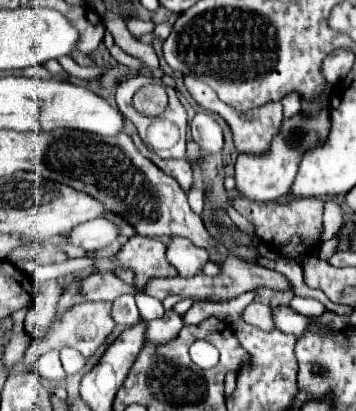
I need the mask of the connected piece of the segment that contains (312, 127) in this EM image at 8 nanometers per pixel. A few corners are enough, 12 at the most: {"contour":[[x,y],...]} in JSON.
{"contour":[[329,113],[283,119],[261,155],[241,153],[243,197],[269,203],[291,191],[301,157],[329,135]]}

